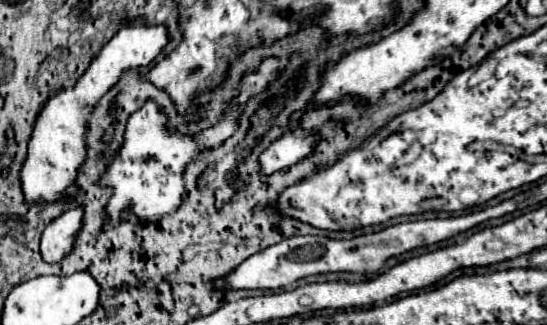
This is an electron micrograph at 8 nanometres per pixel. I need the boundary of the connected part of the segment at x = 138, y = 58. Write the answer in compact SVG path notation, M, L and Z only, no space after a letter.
M144 16L128 20L120 26L120 30L110 38L106 46L98 52L98 56L90 62L86 72L76 80L72 88L62 88L54 96L46 100L42 110L38 112L30 142L28 156L20 170L22 192L28 204L44 204L44 202L70 202L66 196L68 186L72 186L78 178L78 170L86 160L86 130L88 116L96 108L98 100L120 80L120 76L138 66L148 66L160 50L168 44L168 28L166 26L148 26Z

